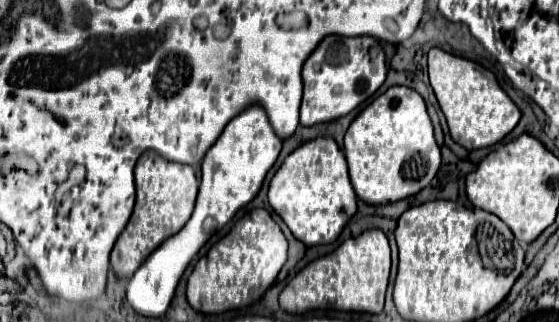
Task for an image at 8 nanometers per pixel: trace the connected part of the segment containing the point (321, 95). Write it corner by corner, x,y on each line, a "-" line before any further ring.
326,37
304,63
304,97
300,123
304,127
334,121
370,99
386,79
384,51
372,37

